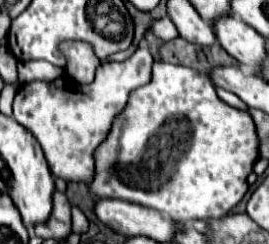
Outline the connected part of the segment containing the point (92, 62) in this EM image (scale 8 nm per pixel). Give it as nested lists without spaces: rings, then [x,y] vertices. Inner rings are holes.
[[[64,41],[59,45],[67,59],[65,72],[76,83],[86,85],[95,79],[95,71],[101,61],[95,57],[89,44],[82,41]]]

